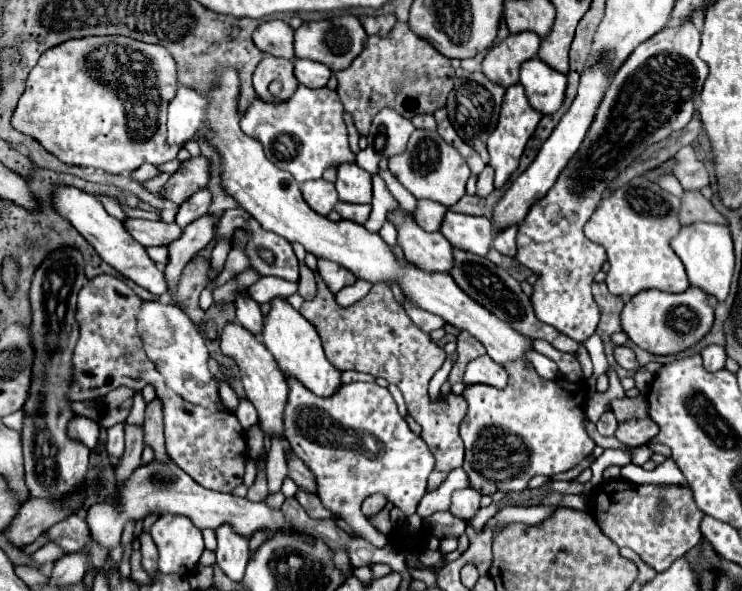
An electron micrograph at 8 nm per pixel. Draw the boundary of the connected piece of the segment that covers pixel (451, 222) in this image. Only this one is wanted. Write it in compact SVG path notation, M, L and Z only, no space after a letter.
M448 210L444 214L440 232L458 250L486 256L492 242L492 226L484 216L468 216Z

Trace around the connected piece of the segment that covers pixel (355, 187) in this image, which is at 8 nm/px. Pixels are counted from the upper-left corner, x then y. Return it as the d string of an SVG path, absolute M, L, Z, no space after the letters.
M342 164L338 168L336 190L340 200L352 204L370 204L372 202L372 182L366 170L360 170L356 164Z

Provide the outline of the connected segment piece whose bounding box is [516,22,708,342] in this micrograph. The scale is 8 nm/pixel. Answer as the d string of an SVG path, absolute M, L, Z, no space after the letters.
M684 22L682 26L668 26L660 30L656 36L642 42L628 60L620 66L620 70L614 74L608 90L604 92L604 98L594 114L592 126L586 134L588 142L582 142L580 150L572 156L572 162L560 172L554 186L548 190L544 198L540 198L524 218L524 222L518 226L518 254L516 260L530 268L536 276L534 294L532 294L532 306L536 316L554 326L558 332L566 334L568 338L576 342L584 342L588 336L596 332L600 310L598 304L592 298L592 282L594 274L600 270L600 266L606 262L606 250L600 244L590 242L584 236L584 224L596 210L602 196L608 192L610 182L626 170L636 158L640 158L650 146L666 140L672 132L682 130L696 112L696 98L702 92L702 84L708 76L708 66L698 56L700 48L700 32L692 22Z

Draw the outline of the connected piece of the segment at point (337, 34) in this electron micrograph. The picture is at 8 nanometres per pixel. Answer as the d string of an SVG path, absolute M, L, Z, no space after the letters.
M344 12L344 14L338 14L338 16L326 18L326 20L304 22L294 34L294 54L296 54L296 58L322 62L332 72L338 72L338 70L344 70L352 64L352 60L364 50L366 40L368 40L368 34L362 28L360 20L354 14Z

